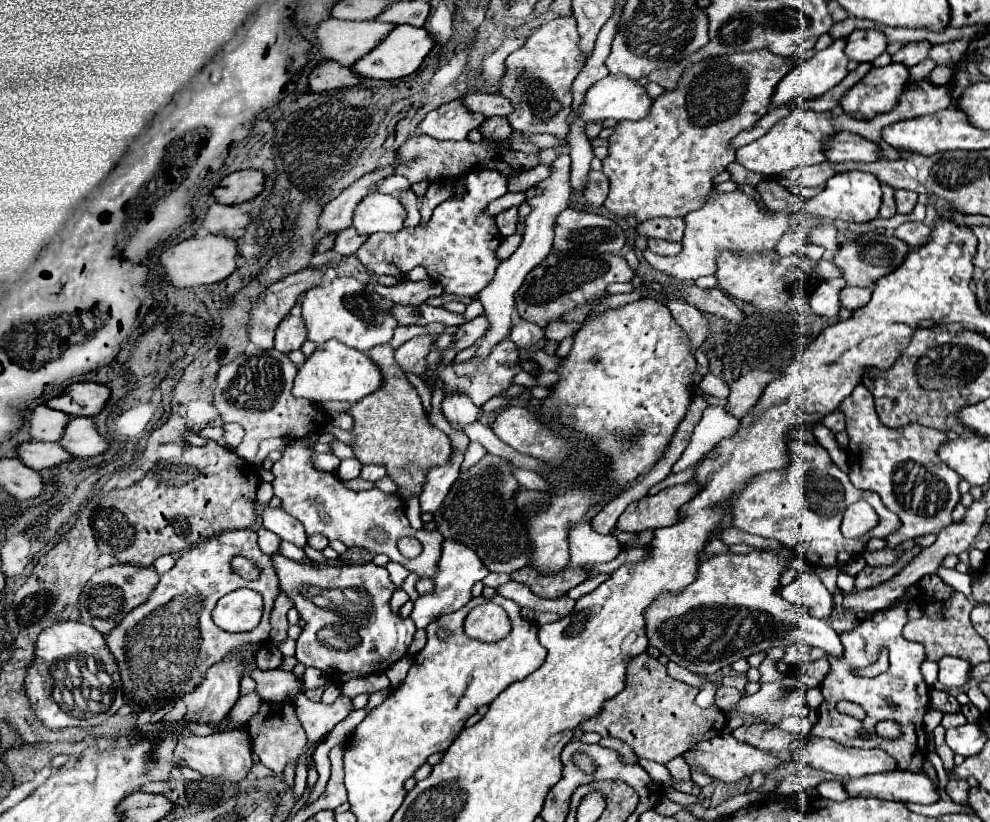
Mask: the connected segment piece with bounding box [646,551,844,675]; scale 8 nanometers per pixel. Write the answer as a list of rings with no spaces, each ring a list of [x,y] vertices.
[[[752,551],[748,555],[714,555],[710,561],[700,563],[698,579],[684,593],[676,597],[662,595],[648,607],[646,635],[650,645],[696,675],[712,675],[738,659],[772,647],[790,647],[800,641],[824,649],[828,657],[842,659],[844,649],[840,637],[828,619],[810,617],[770,587],[778,584],[770,578],[780,578],[788,561],[778,559],[770,551]]]

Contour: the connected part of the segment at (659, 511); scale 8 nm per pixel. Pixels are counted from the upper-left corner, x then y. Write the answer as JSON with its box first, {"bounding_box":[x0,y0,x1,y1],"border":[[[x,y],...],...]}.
{"bounding_box":[616,483,698,533],"border":[[[694,483],[666,487],[656,495],[646,495],[644,499],[626,507],[616,523],[616,531],[622,533],[642,533],[658,527],[674,525],[678,519],[678,509],[688,503],[698,489]]]}

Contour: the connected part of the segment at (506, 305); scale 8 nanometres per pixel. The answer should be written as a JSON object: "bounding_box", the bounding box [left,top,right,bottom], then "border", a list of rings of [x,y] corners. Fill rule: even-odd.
{"bounding_box":[476,157,570,357],"border":[[[558,157],[552,163],[552,175],[544,181],[538,183],[538,187],[542,189],[542,193],[534,199],[530,199],[530,207],[532,213],[526,217],[526,233],[522,237],[520,247],[516,249],[516,253],[512,257],[508,257],[506,261],[500,263],[496,277],[492,279],[492,283],[482,289],[482,293],[478,293],[478,299],[484,305],[484,313],[490,321],[490,329],[486,331],[486,335],[482,337],[482,341],[478,343],[478,351],[476,357],[484,357],[490,347],[494,347],[496,343],[500,343],[502,339],[506,339],[510,335],[510,327],[512,327],[512,315],[514,315],[514,293],[520,289],[524,277],[530,273],[530,269],[534,269],[536,265],[540,265],[540,261],[550,253],[552,249],[552,237],[554,237],[554,219],[560,211],[564,211],[568,207],[570,201],[570,181],[568,181],[568,171],[570,171],[570,157]]]}

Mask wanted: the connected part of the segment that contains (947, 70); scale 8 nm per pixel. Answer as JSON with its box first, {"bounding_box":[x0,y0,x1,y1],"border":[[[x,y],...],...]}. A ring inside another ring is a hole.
{"bounding_box":[928,65,956,85],"border":[[[940,65],[940,67],[936,67],[936,69],[930,73],[928,79],[930,79],[934,85],[948,85],[948,83],[952,81],[954,73],[956,73],[956,67],[954,67],[954,65]]]}

